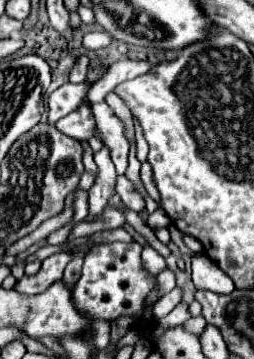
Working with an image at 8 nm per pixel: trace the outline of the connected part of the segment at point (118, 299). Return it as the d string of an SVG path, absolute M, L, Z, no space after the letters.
M105 243L93 247L83 263L81 279L73 289L73 303L93 319L113 321L121 315L133 315L145 305L147 293L155 287L155 279L145 277L141 271L141 245L139 243Z

